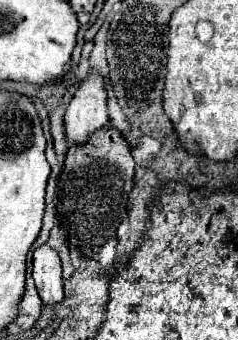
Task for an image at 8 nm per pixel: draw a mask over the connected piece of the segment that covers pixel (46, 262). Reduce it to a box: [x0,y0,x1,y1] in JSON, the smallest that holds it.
[32,245,64,305]

